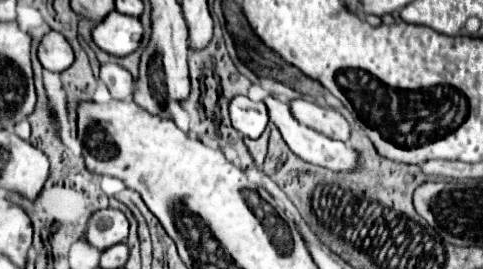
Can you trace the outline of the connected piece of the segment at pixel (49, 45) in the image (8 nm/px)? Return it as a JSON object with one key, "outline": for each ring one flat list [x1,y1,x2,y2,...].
{"outline":[[50,32,44,36,38,48,40,64,50,72,64,72,74,62,74,52,66,38,58,32]]}

